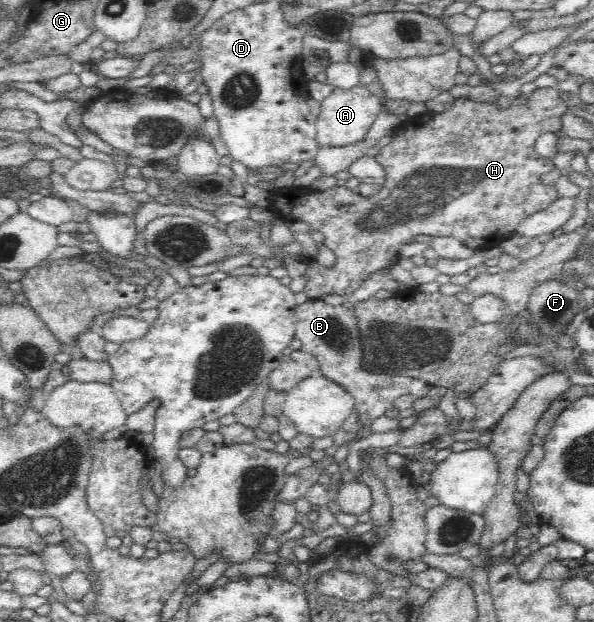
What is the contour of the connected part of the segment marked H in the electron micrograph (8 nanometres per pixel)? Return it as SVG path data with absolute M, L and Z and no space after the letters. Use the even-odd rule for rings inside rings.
M556 86L536 89L527 96L512 99L507 108L493 103L475 102L469 97L455 99L453 108L437 114L426 112L409 118L393 133L393 142L377 154L377 162L386 172L384 187L373 198L365 198L357 191L336 185L325 191L301 190L297 186L279 190L271 196L270 208L276 215L299 218L324 236L324 246L337 258L333 268L325 269L317 261L310 261L306 271L309 281L304 293L309 299L337 294L347 299L378 270L389 268L399 260L399 249L409 244L413 236L426 234L453 237L476 250L499 246L513 233L522 220L541 212L557 200L556 188L543 185L539 178L555 168L553 161L543 159L535 150L537 138L546 132L561 130L561 116L568 105L559 97Z

